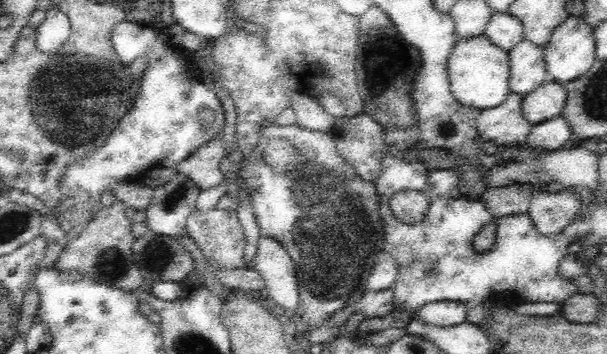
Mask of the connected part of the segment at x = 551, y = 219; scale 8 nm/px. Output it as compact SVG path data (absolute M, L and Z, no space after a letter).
M544 191L534 194L527 212L535 231L544 236L553 236L577 216L580 208L580 195L576 191Z

